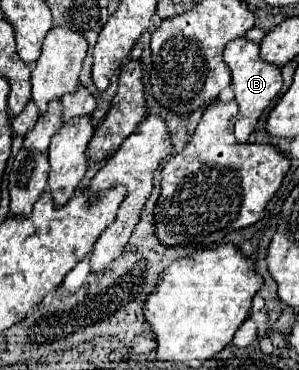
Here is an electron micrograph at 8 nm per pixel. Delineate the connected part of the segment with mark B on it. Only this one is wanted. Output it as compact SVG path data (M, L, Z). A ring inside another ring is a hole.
M236 37L234 41L230 41L224 49L224 61L232 71L232 87L236 93L236 101L238 101L238 115L236 115L236 141L238 143L246 143L250 139L250 135L256 129L256 123L262 115L262 111L272 103L272 99L280 93L282 89L282 73L278 67L266 63L260 59L260 43L250 41L246 37Z

